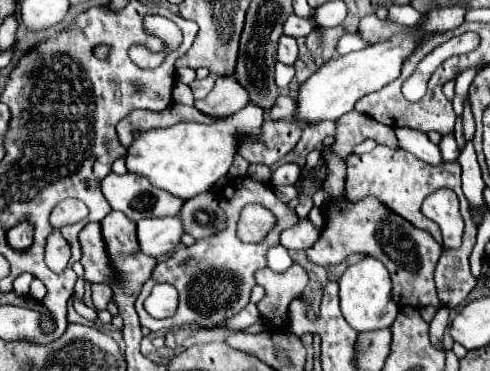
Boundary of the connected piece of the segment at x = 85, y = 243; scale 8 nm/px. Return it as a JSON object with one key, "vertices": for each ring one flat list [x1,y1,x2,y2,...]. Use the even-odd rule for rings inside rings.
{"vertices":[[92,222,86,224,78,234,80,246,82,246,82,266,84,266,84,278,90,282,108,282,110,278,110,266,108,256,104,252,104,240,100,234,100,224]]}

